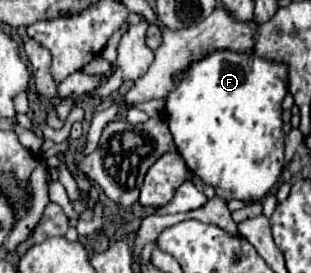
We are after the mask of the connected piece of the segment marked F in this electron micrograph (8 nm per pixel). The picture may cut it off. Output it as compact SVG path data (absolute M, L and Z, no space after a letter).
M215 51L209 57L193 63L185 73L185 79L175 91L167 95L165 119L175 139L177 151L185 159L187 167L211 185L217 197L229 201L239 199L245 203L265 199L279 183L283 157L283 123L281 101L287 95L287 67L283 63L265 61L253 53Z

